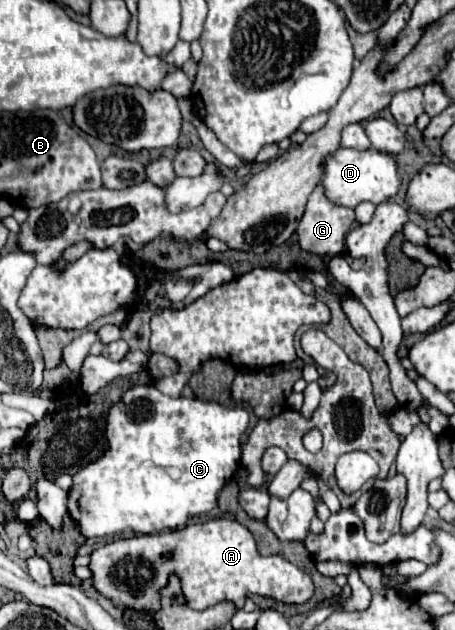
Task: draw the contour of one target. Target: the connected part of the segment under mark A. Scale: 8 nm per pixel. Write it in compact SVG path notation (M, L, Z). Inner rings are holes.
M226 518L162 534L114 540L90 554L88 568L92 570L94 590L122 610L156 612L160 606L160 590L172 572L182 578L188 606L196 610L226 600L242 608L250 594L268 596L284 604L304 604L314 594L314 584L306 572L282 556L260 556L252 532L240 522Z

